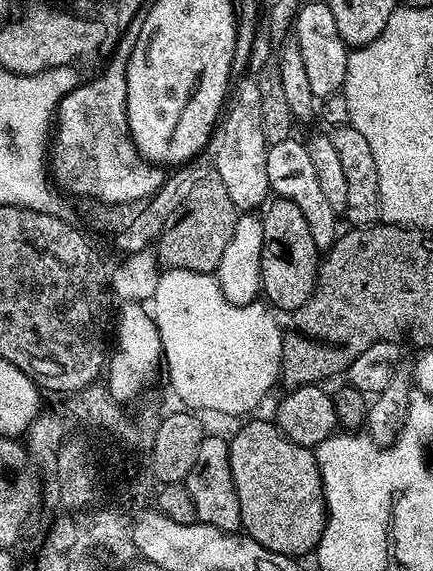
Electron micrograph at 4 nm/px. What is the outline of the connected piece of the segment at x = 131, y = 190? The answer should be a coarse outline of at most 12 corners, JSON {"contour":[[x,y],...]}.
{"contour":[[127,29],[58,104],[48,173],[71,198],[146,194],[126,122]]}

